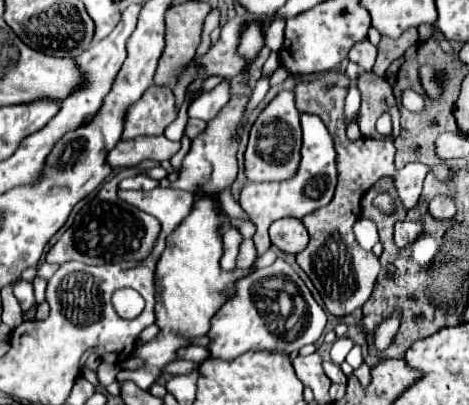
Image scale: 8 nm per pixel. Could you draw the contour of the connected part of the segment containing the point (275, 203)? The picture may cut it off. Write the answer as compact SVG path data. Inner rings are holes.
M301 114L301 128L303 128L303 148L301 148L301 162L295 172L295 178L283 182L247 182L245 188L241 190L239 204L249 214L251 222L257 226L253 240L259 254L263 254L272 246L268 230L275 220L287 216L303 218L305 214L311 214L317 208L329 204L333 198L335 182L337 182L333 138L323 126L321 118L315 118L311 114Z

